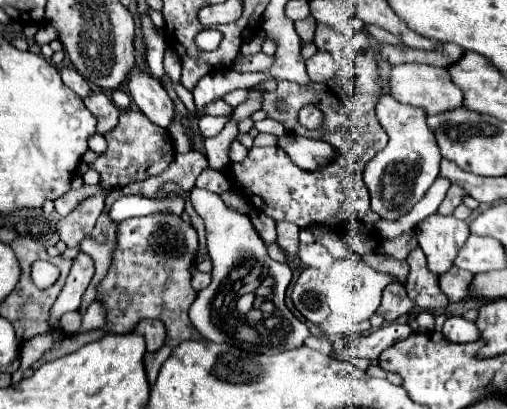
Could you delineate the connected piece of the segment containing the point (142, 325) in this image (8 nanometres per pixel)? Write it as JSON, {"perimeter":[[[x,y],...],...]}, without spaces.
{"perimeter":[[[142,319],[142,321],[132,329],[132,333],[138,333],[138,335],[144,337],[148,351],[156,351],[156,349],[160,349],[162,343],[164,343],[166,329],[164,329],[164,325],[162,325],[158,319]]]}

